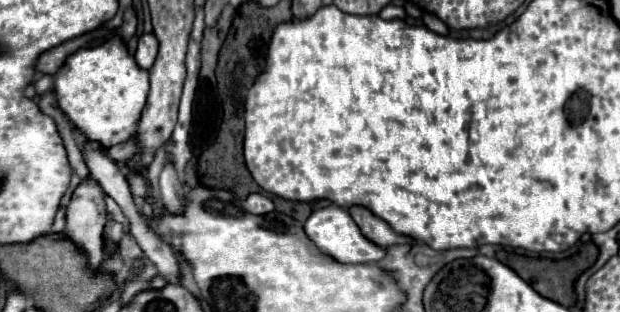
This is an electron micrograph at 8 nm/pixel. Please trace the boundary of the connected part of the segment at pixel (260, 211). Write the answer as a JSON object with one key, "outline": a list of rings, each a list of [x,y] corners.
{"outline":[[[253,193],[243,201],[243,209],[253,215],[267,215],[273,211],[273,201],[261,193]]]}

